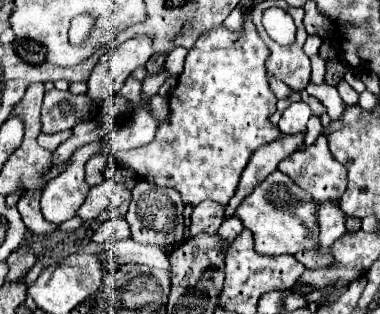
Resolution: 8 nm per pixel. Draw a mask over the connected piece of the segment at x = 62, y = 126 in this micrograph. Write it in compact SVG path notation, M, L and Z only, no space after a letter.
M50 90L44 96L42 104L42 132L54 134L62 130L72 130L78 122L82 122L90 112L90 98L76 96L70 90Z

